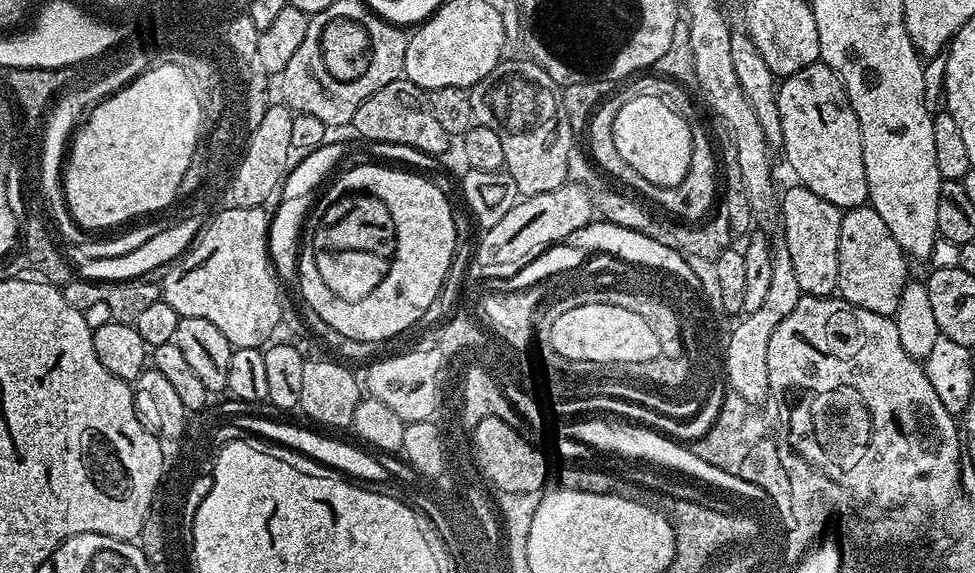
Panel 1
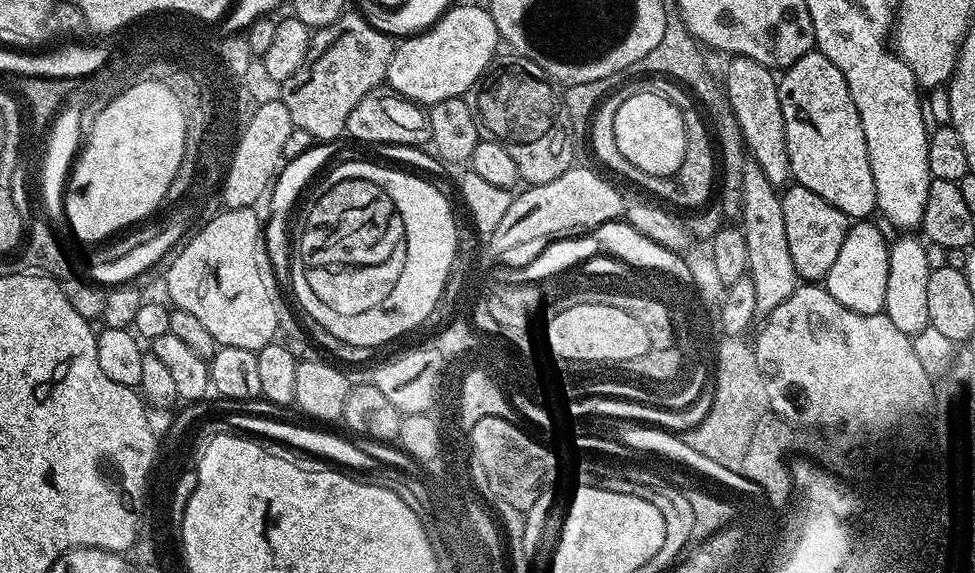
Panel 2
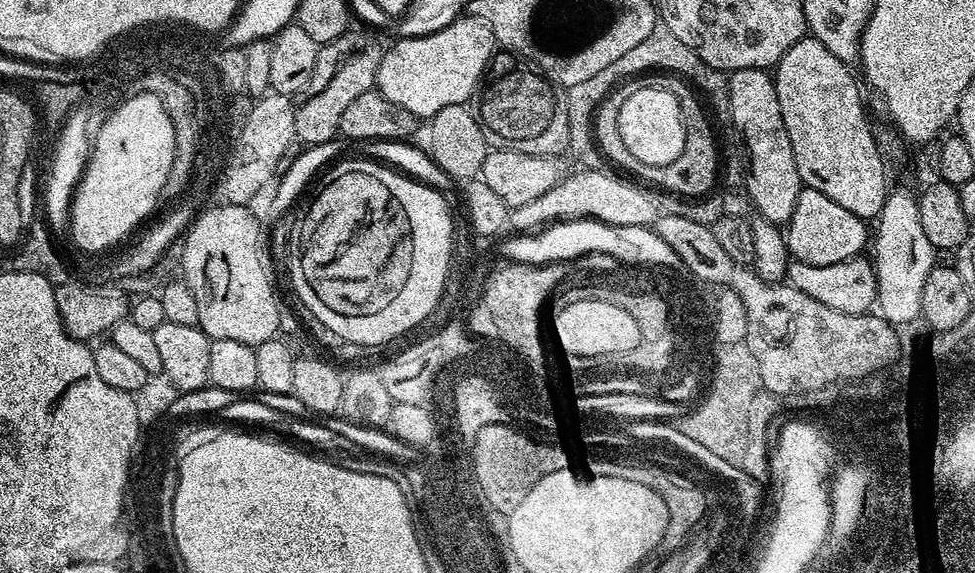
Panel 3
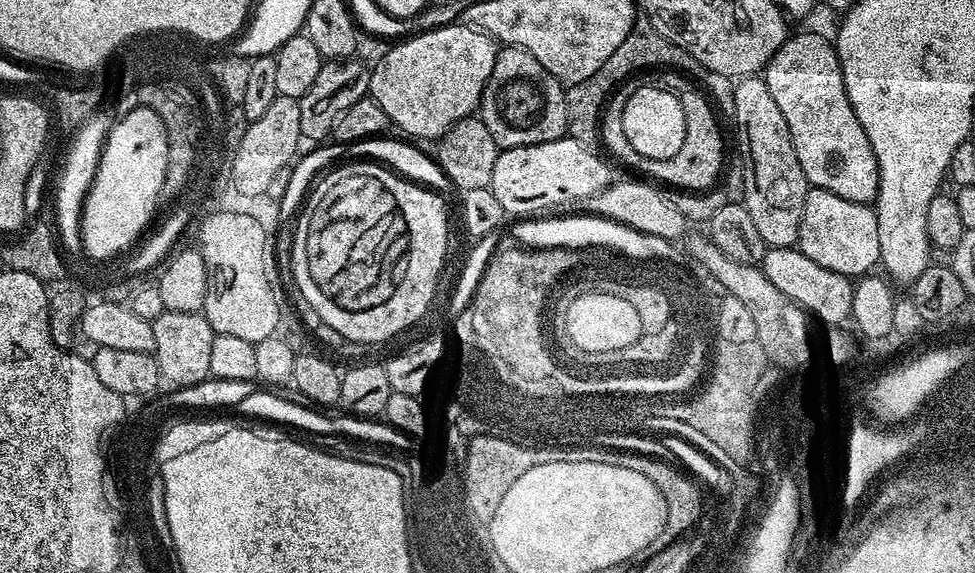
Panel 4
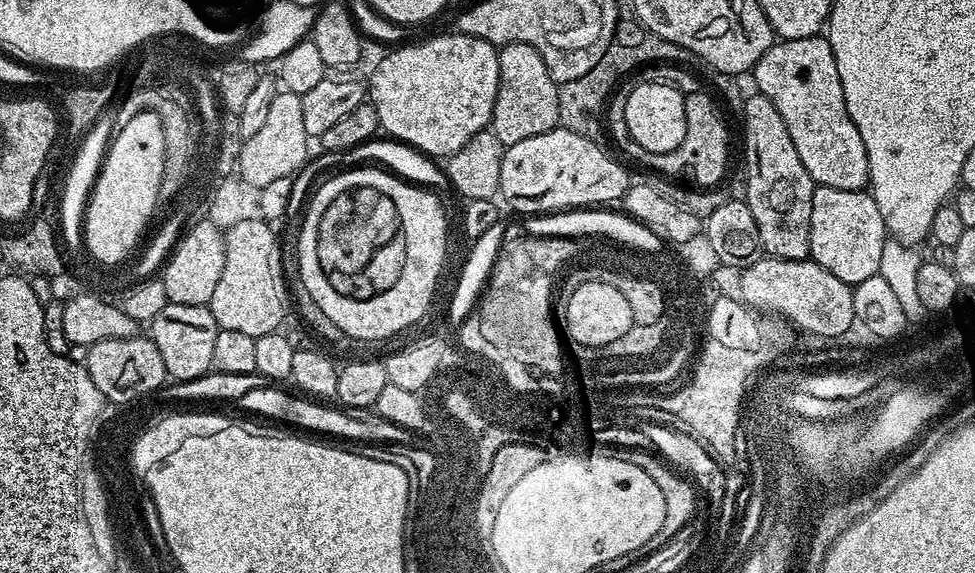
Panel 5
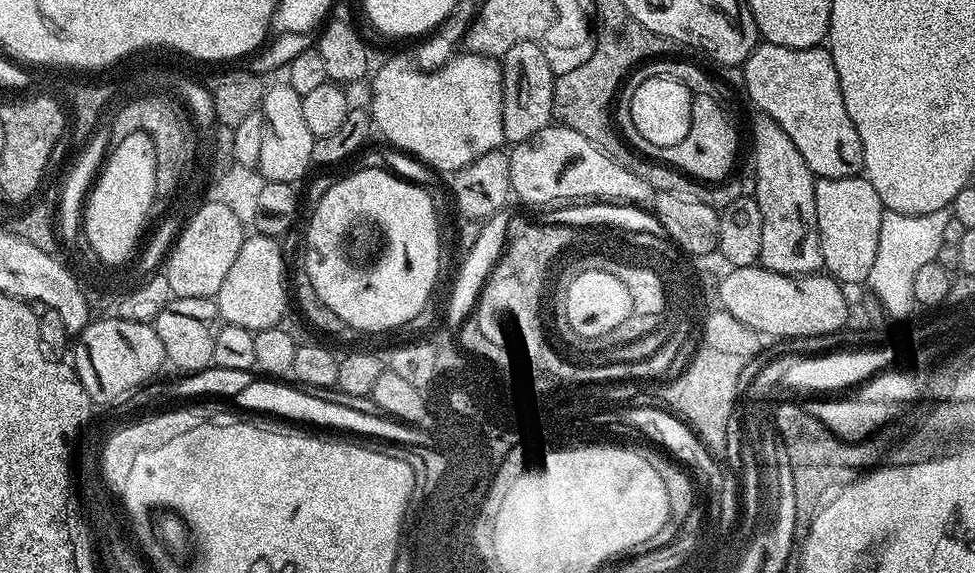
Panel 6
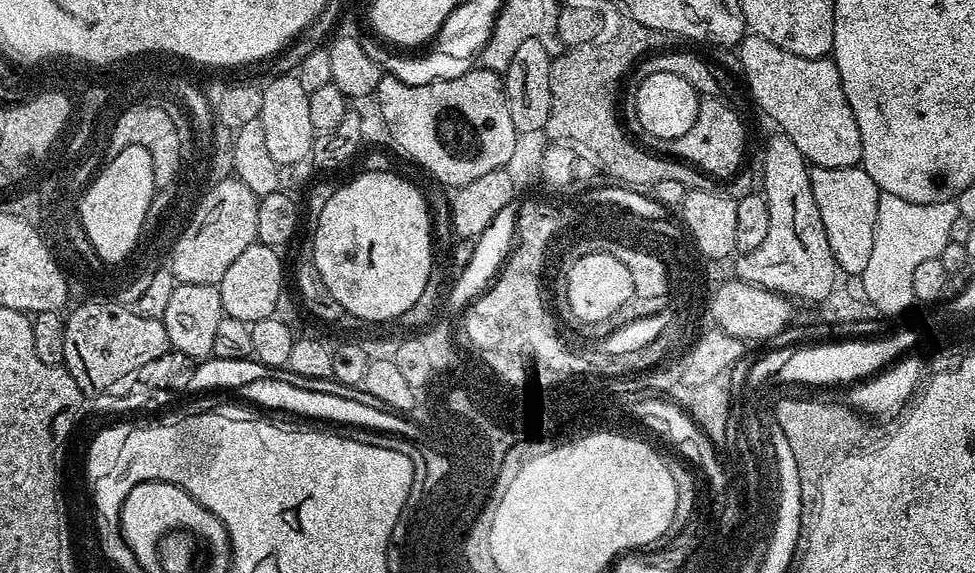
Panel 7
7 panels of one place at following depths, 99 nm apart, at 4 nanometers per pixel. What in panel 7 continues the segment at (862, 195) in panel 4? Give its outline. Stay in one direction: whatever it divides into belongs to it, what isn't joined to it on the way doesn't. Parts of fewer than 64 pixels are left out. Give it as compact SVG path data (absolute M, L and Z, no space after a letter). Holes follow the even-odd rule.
M745 35L738 45L743 71L742 77L756 104L777 124L779 131L798 146L809 165L818 168L854 168L862 161L862 134L858 130L858 122L854 118L854 110L850 110L850 102L846 102L846 94L842 90L842 78L838 74L838 66L831 58L802 58L798 54L790 54L774 42L766 42L766 38Z

